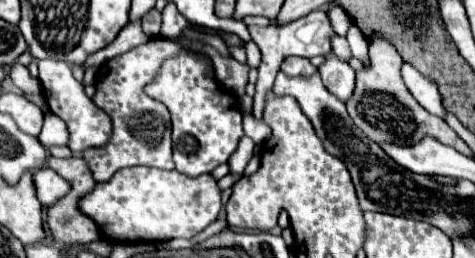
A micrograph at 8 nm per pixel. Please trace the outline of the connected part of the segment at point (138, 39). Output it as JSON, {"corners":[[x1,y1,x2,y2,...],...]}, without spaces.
{"corners":[[141,20,129,22,129,24,119,32,117,40,115,40,113,44,109,44,107,48,103,48,101,52,97,52,97,56,91,56,91,58,89,58,89,64,85,64,83,68,87,68,87,66,99,66,99,64,107,62,109,58,115,58,115,56,123,54,125,50,135,48,137,44,145,44,147,40,149,40,149,38,147,38,147,36,143,34,143,30,141,30]]}

